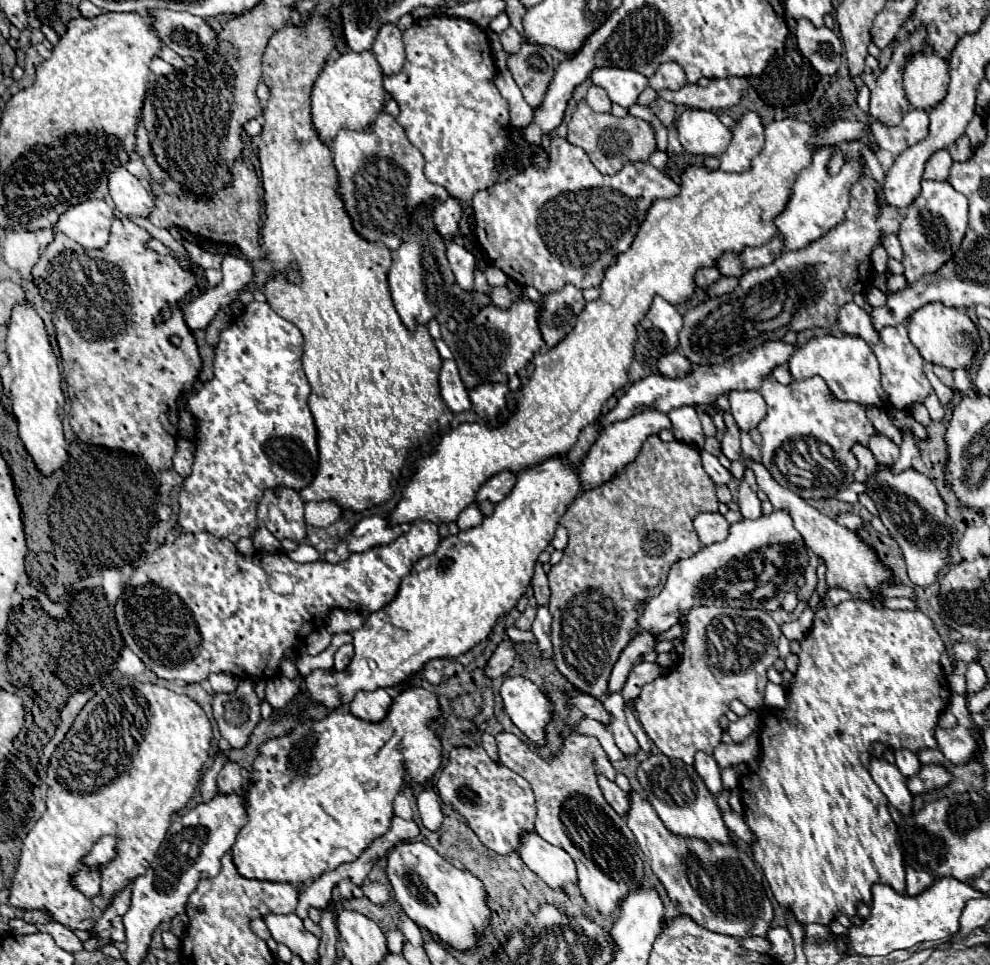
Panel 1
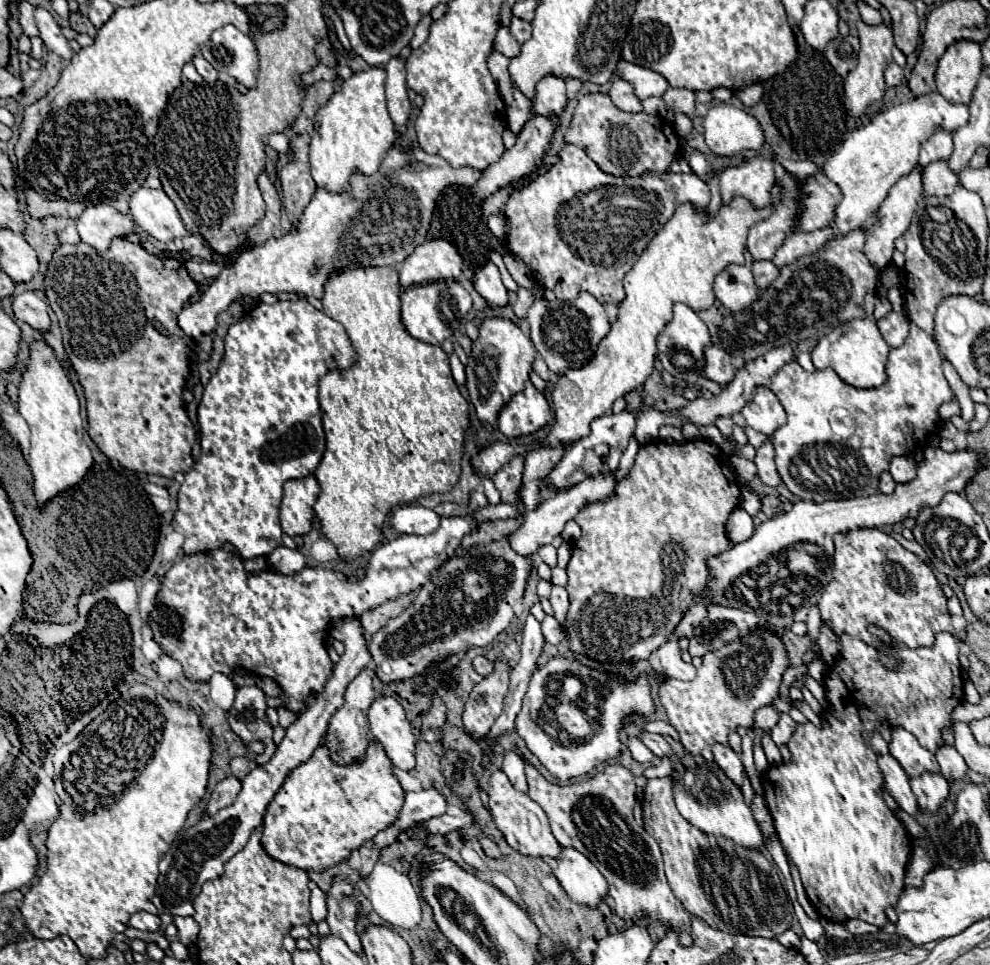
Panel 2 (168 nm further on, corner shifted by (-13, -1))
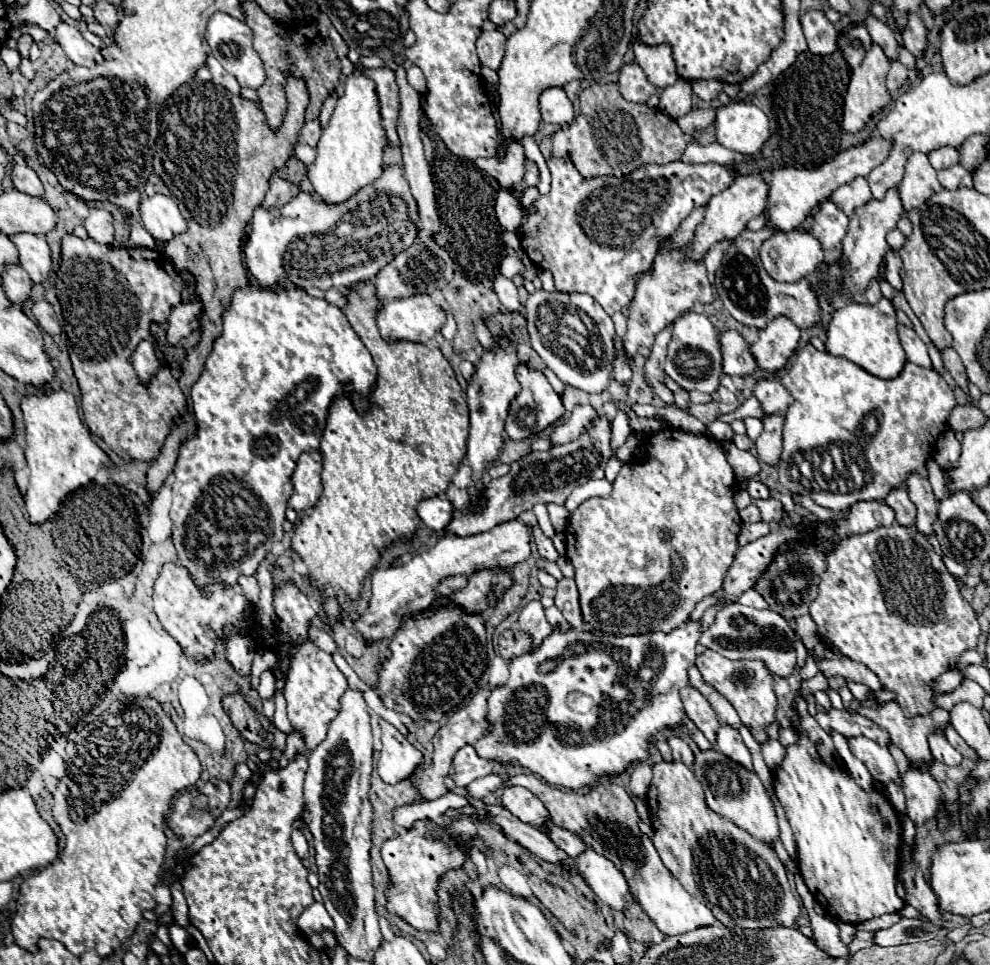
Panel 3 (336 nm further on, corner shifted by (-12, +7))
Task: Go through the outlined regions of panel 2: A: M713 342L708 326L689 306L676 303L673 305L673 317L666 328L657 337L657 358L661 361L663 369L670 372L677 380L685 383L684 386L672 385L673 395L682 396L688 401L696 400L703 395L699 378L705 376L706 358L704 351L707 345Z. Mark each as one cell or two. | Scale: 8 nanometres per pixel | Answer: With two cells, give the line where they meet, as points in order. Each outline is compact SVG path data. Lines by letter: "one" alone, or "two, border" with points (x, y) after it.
A: one

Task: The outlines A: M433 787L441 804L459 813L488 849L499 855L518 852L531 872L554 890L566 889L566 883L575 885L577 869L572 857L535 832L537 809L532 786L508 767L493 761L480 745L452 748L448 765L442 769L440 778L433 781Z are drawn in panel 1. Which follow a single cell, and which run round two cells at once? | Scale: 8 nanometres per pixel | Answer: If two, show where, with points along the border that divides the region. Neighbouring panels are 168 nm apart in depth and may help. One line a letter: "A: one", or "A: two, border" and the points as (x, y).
A: two, border (534, 830), (523, 832), (518, 837), (517, 851)

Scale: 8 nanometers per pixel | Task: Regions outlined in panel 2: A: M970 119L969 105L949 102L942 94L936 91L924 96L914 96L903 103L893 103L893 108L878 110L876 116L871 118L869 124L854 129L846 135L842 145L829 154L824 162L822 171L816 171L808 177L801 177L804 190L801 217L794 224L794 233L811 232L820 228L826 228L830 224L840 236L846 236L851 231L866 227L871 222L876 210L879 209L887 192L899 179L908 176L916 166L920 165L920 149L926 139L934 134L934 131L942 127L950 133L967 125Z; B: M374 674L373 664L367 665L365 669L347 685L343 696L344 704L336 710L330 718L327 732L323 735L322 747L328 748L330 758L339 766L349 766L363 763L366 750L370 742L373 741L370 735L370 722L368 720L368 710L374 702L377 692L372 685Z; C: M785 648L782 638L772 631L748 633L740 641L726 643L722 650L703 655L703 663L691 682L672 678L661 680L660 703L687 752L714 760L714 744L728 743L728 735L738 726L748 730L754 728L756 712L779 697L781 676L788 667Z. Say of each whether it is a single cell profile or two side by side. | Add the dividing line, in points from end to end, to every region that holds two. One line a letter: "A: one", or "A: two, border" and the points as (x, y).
A: two, border (822, 170), (841, 191), (841, 198), (833, 211), (831, 224)
B: one
C: one

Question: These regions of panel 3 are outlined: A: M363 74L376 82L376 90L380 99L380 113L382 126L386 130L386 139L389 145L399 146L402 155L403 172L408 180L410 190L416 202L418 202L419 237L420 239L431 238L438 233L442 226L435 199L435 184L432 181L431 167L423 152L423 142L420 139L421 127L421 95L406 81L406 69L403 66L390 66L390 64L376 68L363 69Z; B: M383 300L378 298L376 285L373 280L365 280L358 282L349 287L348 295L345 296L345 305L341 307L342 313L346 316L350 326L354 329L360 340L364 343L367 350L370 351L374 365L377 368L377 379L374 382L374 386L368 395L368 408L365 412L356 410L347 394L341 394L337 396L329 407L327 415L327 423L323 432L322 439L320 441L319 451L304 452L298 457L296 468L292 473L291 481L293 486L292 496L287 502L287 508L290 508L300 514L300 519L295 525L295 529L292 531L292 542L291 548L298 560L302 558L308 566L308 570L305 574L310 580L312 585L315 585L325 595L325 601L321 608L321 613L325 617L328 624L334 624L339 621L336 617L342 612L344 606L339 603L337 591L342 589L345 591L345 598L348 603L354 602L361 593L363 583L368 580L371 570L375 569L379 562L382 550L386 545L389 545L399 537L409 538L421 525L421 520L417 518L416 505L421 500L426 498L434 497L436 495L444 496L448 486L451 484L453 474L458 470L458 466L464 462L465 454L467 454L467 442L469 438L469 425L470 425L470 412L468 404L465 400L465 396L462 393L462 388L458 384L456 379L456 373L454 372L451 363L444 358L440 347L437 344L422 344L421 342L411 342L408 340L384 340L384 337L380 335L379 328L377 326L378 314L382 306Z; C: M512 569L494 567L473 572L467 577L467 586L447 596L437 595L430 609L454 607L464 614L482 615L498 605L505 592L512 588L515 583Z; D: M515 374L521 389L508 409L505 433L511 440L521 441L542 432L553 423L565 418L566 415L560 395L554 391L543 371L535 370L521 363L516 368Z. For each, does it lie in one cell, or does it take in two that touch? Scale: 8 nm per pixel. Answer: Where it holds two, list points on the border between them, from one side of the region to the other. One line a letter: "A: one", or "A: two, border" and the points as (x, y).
A: two, border (393, 68), (392, 72), (398, 88), (398, 114), (395, 132), (399, 145)
B: two, border (319, 451), (322, 460), (320, 471), (322, 491), (310, 509), (300, 514)
C: one
D: one

